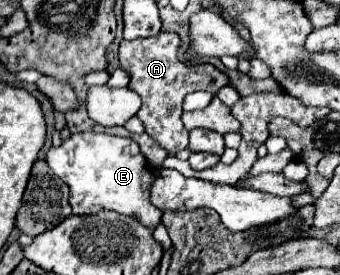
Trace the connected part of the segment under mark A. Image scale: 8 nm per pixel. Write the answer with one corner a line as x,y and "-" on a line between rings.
160,32
150,38
138,40
122,40
120,44
120,66
130,72
128,88
138,92
142,98
142,106
138,110
138,118
142,120
146,134
152,136
162,148
174,156
176,152
188,148
188,130
182,126
182,102
186,94
196,90
206,90
216,94
220,88
228,86
228,78
216,70
212,64
188,64
178,60
180,38
174,32

